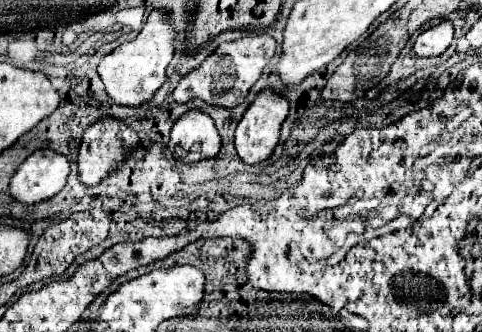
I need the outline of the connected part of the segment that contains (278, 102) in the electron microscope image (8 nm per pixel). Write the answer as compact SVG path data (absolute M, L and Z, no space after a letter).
M265 88L261 92L257 92L255 100L251 102L251 106L245 110L237 130L235 130L235 148L237 148L237 154L247 162L247 164L257 164L265 158L271 156L273 148L277 146L279 142L279 130L281 130L281 124L283 120L287 118L287 112L289 112L289 100L273 90L273 88Z

